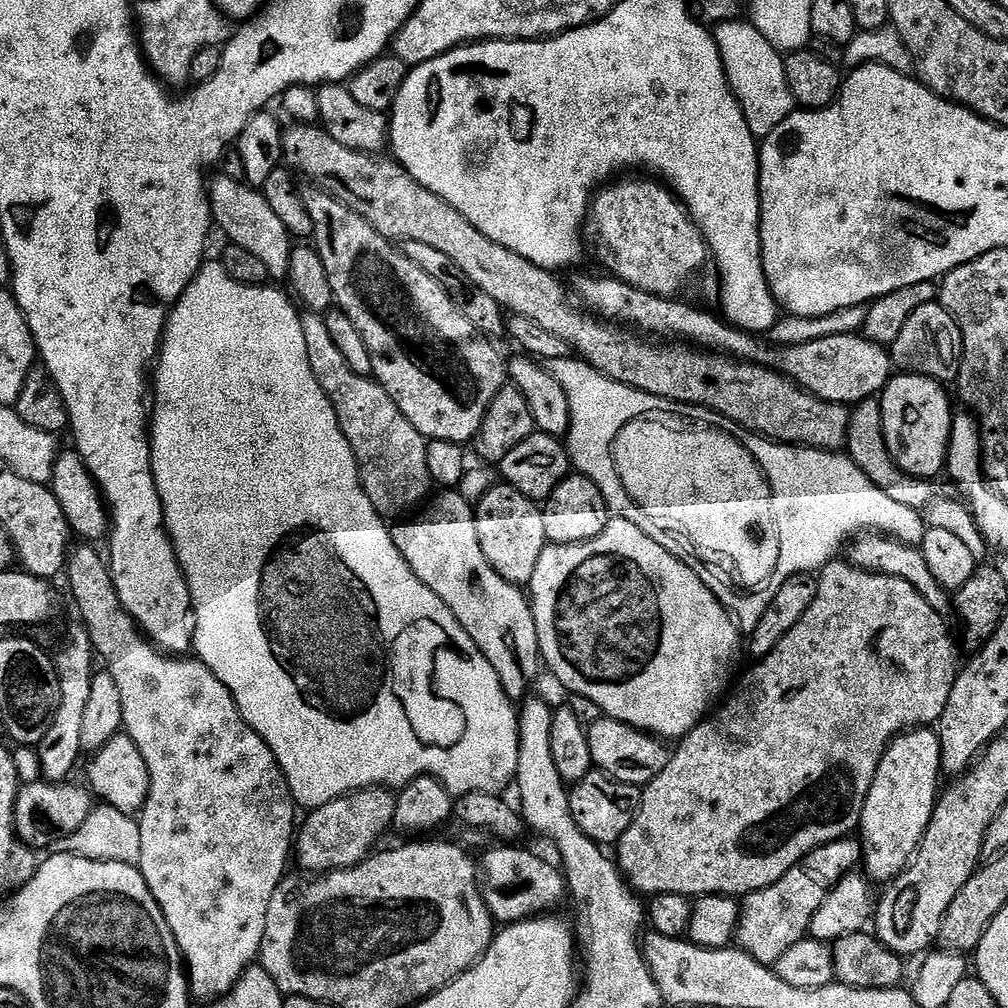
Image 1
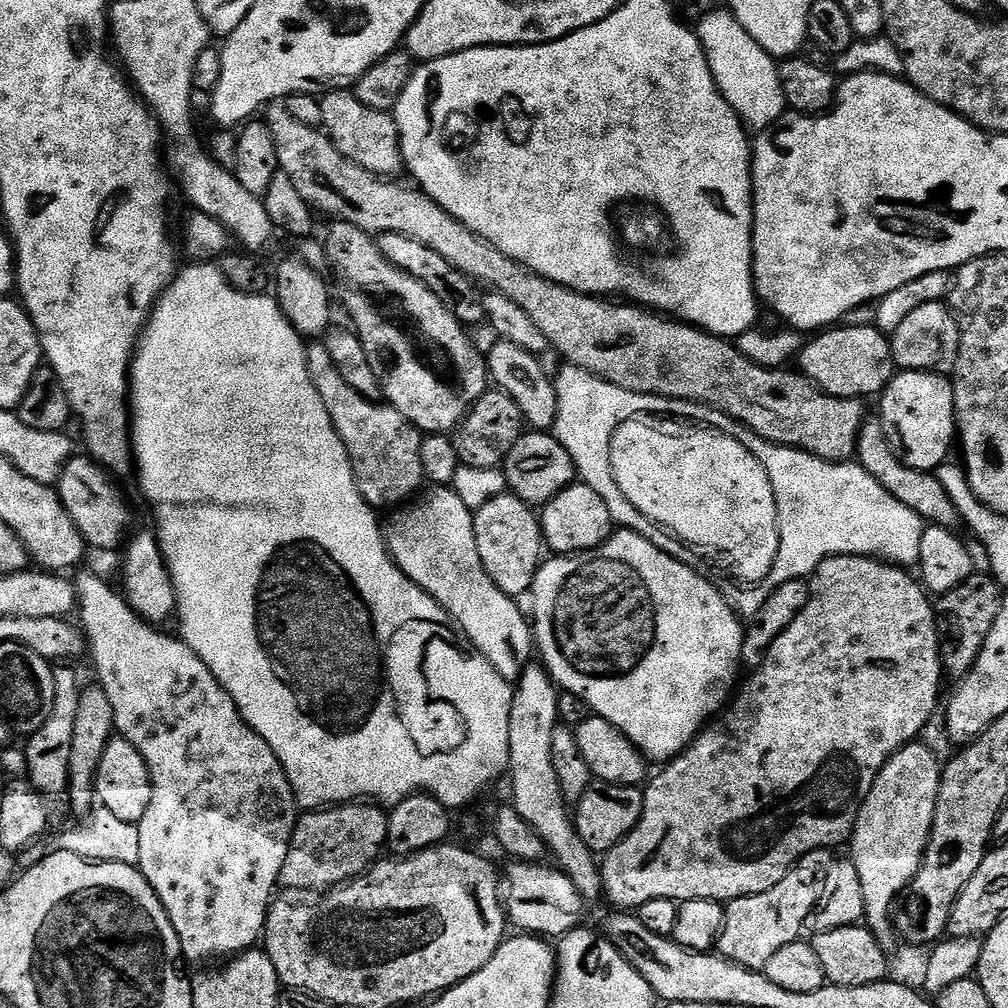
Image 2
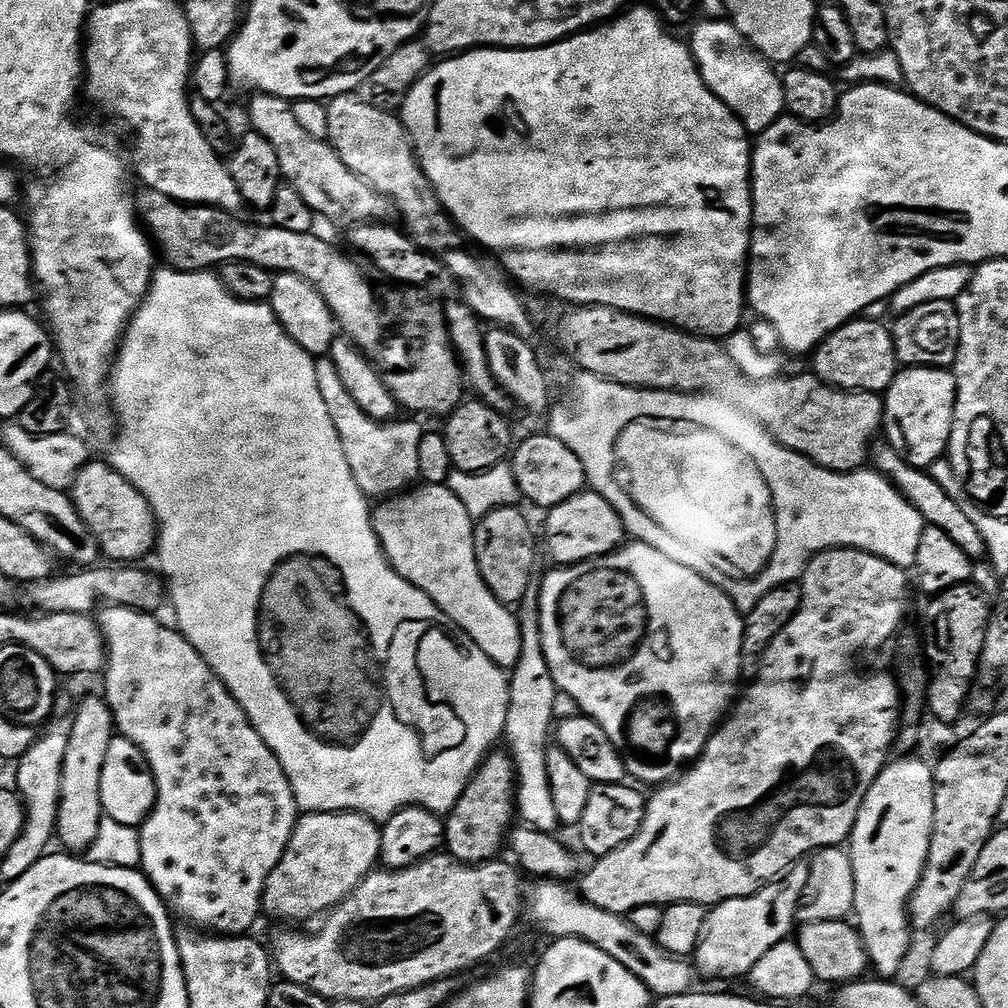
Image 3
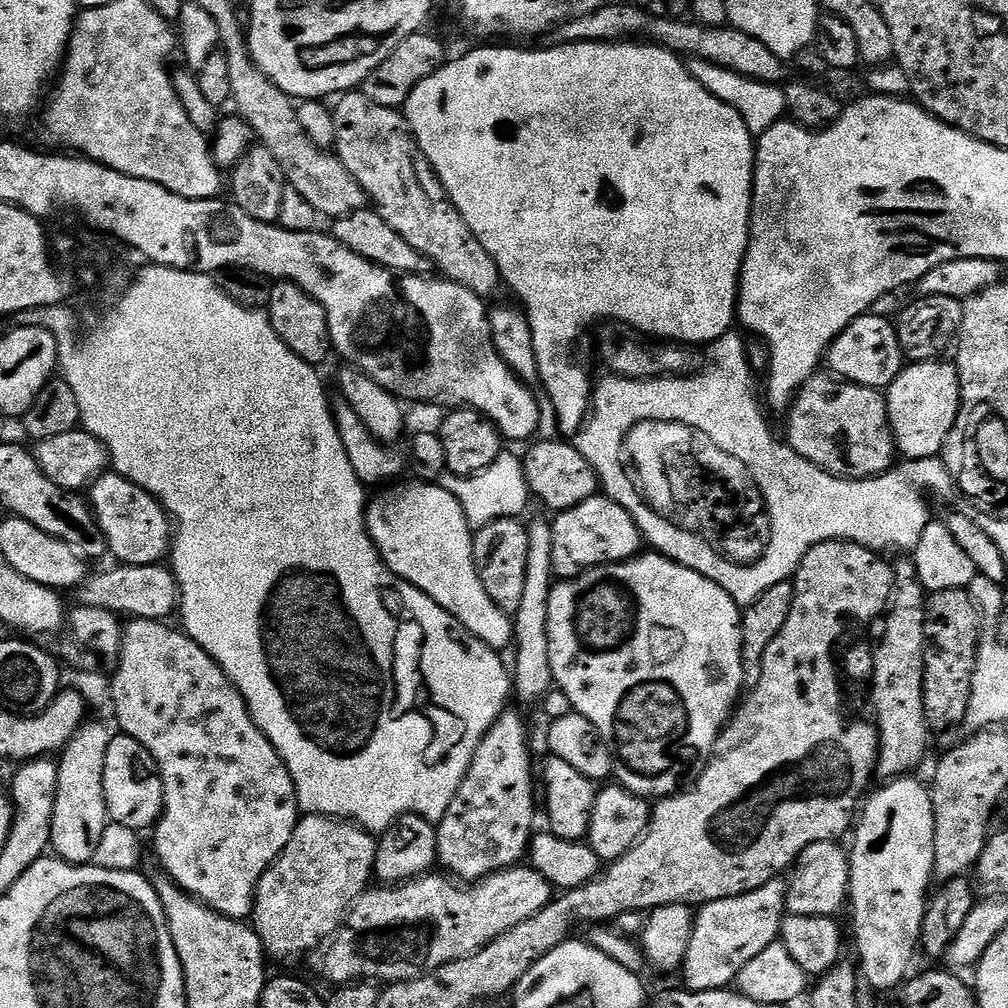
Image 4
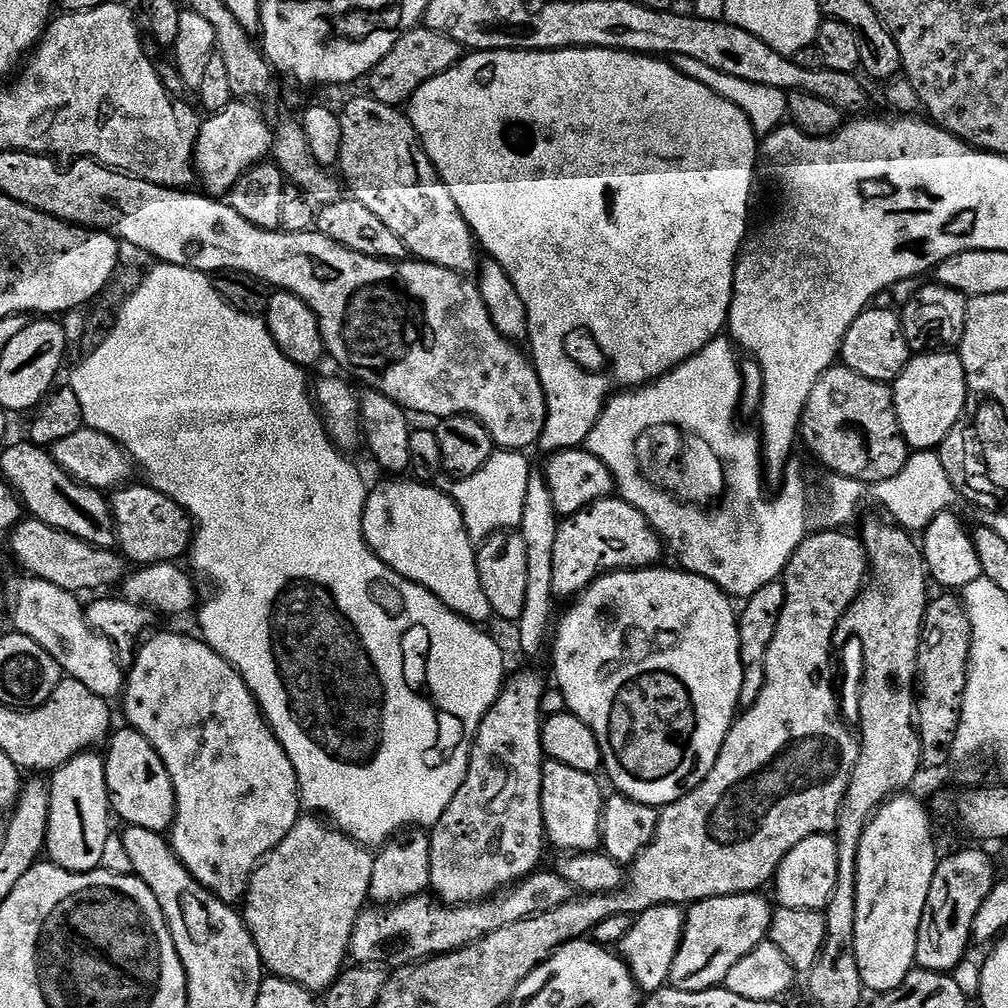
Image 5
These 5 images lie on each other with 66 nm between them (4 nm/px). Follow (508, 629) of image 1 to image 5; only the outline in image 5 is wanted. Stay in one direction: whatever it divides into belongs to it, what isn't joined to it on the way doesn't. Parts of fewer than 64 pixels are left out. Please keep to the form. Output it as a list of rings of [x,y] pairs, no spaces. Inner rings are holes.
[[[415,478],[384,479],[388,480],[373,487],[364,503],[364,540],[373,554],[400,576],[430,590],[458,615],[473,622],[491,621],[492,607],[478,578],[474,540],[451,495]]]

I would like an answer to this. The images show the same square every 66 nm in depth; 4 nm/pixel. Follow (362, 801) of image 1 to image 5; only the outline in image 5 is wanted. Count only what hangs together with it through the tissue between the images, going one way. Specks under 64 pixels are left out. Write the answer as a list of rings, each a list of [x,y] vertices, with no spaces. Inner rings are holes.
[[[312,819],[316,820],[297,820],[290,834],[286,834],[279,846],[258,865],[244,893],[242,915],[264,967],[271,975],[286,978],[307,992],[323,994],[340,977],[349,959],[354,926],[369,903],[374,856],[363,844],[329,826],[323,819]]]

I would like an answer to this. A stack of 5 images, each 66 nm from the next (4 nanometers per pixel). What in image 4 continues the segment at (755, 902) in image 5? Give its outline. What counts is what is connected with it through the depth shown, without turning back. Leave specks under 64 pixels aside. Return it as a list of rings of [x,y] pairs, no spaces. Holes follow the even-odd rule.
[[[777,878],[766,882],[758,890],[750,890],[734,898],[722,898],[703,905],[695,913],[690,946],[682,975],[683,987],[689,992],[714,992],[724,990],[740,975],[742,966],[750,958],[758,958],[766,946],[780,940],[780,928],[786,915],[788,884]]]

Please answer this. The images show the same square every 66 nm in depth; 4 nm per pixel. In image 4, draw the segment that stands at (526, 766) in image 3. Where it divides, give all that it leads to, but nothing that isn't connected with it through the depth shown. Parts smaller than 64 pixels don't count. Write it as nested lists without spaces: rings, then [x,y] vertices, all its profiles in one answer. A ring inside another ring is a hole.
[[[546,519],[531,521],[528,524],[530,538],[530,558],[526,566],[526,587],[522,594],[522,606],[514,614],[512,635],[516,648],[516,672],[514,668],[514,696],[526,703],[543,701],[548,689],[553,687],[550,670],[550,634],[548,619],[550,618],[550,594],[554,583],[552,555],[554,554],[554,538],[552,525]]]

